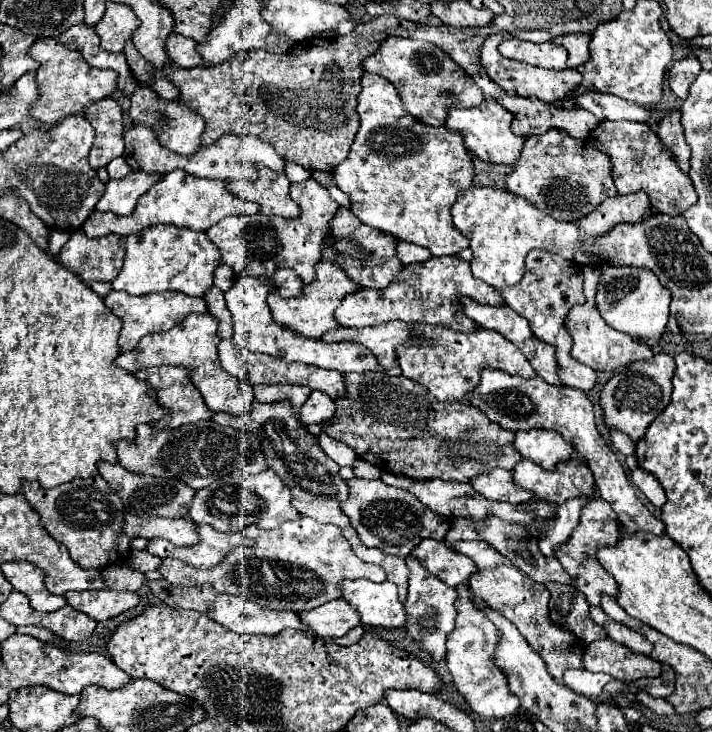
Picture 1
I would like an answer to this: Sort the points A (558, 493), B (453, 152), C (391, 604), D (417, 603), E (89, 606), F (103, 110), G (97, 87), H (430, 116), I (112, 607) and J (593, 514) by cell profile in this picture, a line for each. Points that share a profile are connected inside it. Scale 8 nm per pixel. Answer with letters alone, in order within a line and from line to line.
A
B
C
D
E I
F
G
H
J

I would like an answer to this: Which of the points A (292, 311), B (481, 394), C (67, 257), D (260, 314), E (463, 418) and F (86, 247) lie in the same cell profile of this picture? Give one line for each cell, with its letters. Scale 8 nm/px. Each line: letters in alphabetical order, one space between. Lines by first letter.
A
B
C F
D
E

